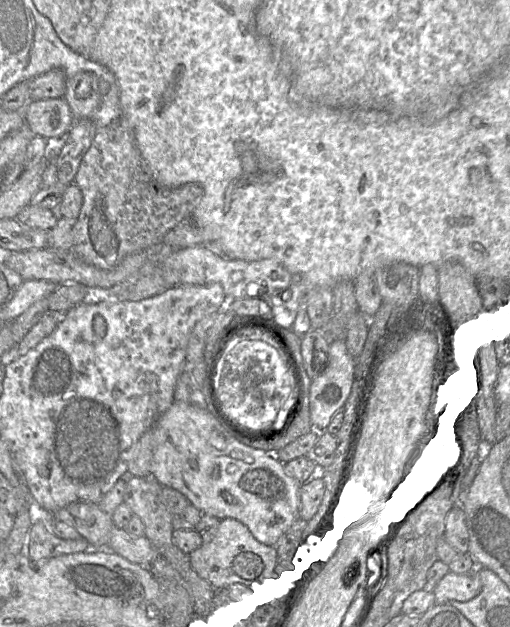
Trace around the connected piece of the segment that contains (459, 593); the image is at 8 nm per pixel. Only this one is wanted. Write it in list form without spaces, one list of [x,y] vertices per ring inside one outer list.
[[[475,562],[475,567],[465,573],[455,573],[449,570],[433,587],[435,603],[449,604],[453,599],[458,601],[468,601],[474,598],[481,590],[481,580],[479,577],[479,566]]]

